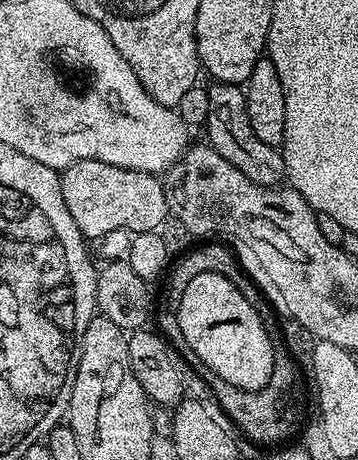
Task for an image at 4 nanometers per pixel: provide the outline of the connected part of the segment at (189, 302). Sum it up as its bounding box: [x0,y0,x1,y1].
[175,272,274,390]

